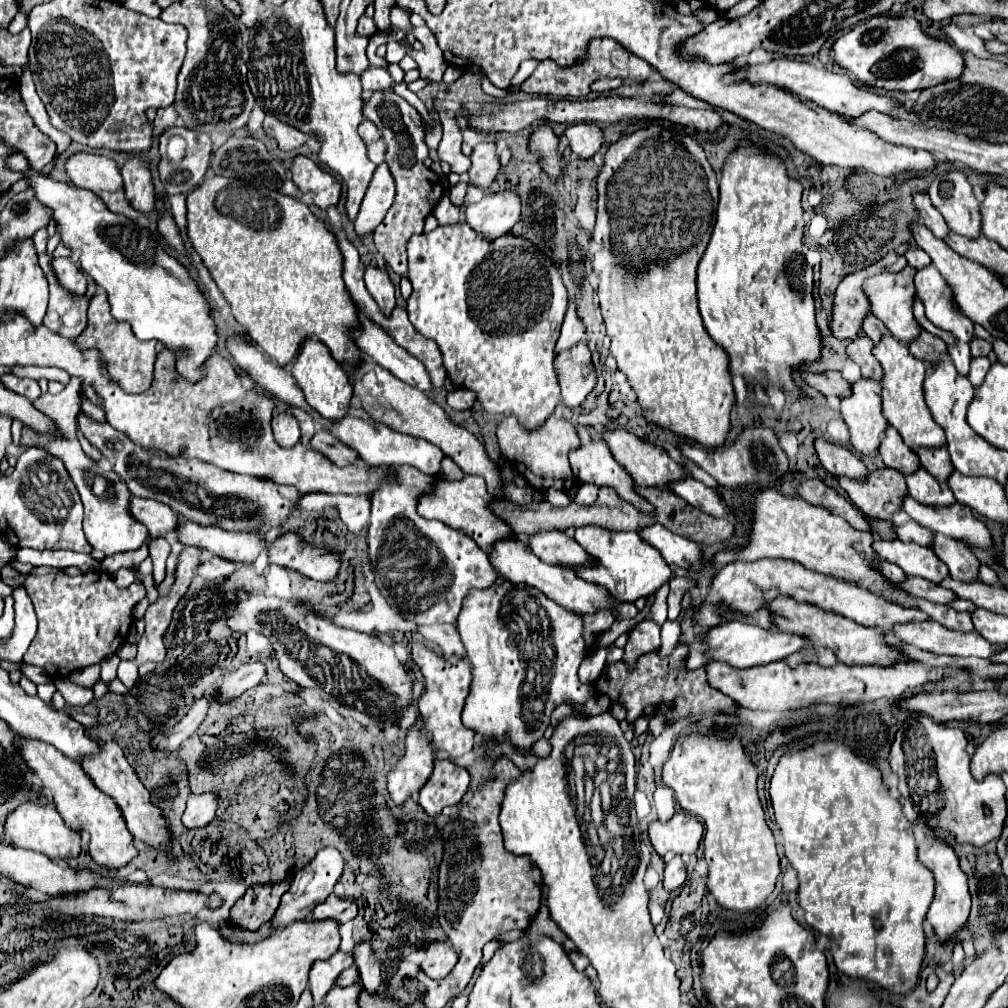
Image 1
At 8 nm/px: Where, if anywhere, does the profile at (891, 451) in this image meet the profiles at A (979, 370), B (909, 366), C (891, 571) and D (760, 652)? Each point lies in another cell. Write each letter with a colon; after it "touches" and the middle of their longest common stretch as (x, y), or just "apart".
A: apart
B: touches (900, 435)
C: apart
D: apart

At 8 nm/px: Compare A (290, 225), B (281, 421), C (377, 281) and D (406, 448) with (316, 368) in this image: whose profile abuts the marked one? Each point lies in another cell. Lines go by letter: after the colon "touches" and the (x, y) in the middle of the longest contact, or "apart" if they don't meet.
A: touches (323, 345)
B: apart
C: apart
D: touches (340, 419)

